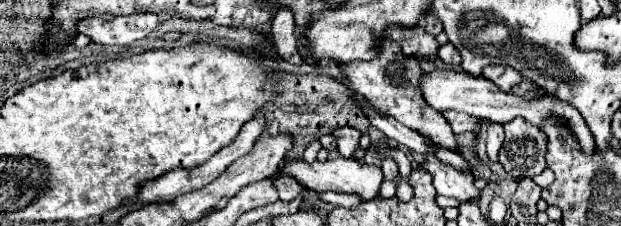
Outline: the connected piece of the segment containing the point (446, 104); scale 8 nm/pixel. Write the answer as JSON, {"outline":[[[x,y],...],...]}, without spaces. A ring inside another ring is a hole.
{"outline":[[[432,70],[428,74],[424,74],[420,78],[420,90],[422,90],[422,98],[426,100],[428,106],[432,106],[434,110],[442,112],[442,110],[458,110],[458,112],[466,112],[478,120],[486,118],[486,120],[492,120],[492,122],[498,122],[498,124],[506,124],[508,120],[514,120],[516,116],[522,116],[524,120],[536,124],[538,128],[542,128],[542,122],[548,118],[548,116],[556,116],[560,118],[562,124],[568,124],[572,128],[572,132],[576,134],[576,138],[580,140],[580,146],[584,148],[586,154],[590,154],[594,150],[594,136],[592,132],[588,130],[584,118],[580,116],[580,112],[576,112],[576,108],[568,106],[566,102],[558,100],[558,98],[552,98],[552,96],[532,96],[532,98],[518,98],[514,94],[506,94],[506,92],[500,92],[492,82],[484,80],[482,76],[478,78],[472,78],[468,76],[466,72],[462,70]]]}

